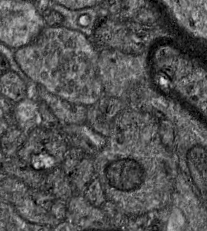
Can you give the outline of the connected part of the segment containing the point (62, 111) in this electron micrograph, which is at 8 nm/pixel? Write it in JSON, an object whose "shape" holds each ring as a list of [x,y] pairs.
{"shape":[[[36,86],[31,94],[48,105],[52,113],[63,124],[84,124],[86,123],[88,108],[81,104],[73,104],[60,97],[49,93],[43,86]]]}

